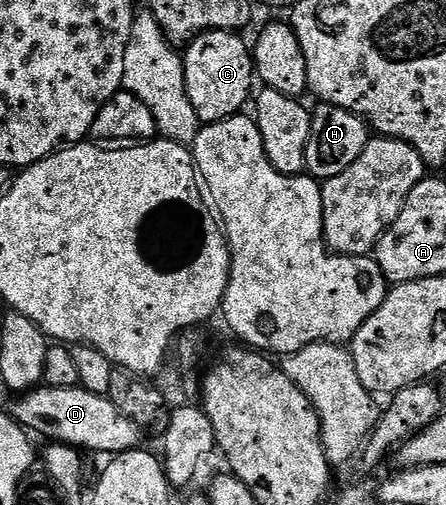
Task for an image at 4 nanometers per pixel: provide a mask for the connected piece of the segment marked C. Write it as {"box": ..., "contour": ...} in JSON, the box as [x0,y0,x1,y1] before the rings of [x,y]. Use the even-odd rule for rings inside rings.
{"box":[184,29,254,126],"contour":[[[212,29],[210,33],[198,35],[184,50],[187,99],[191,99],[191,107],[195,107],[195,115],[199,115],[202,126],[238,116],[254,96],[253,54],[250,42],[241,37],[244,36],[237,31]]]}

